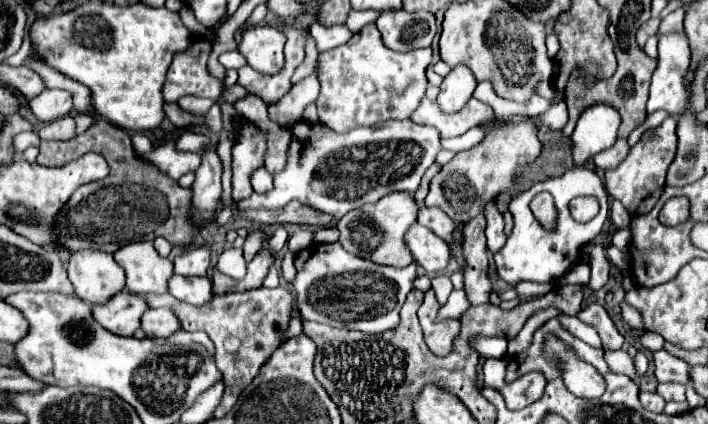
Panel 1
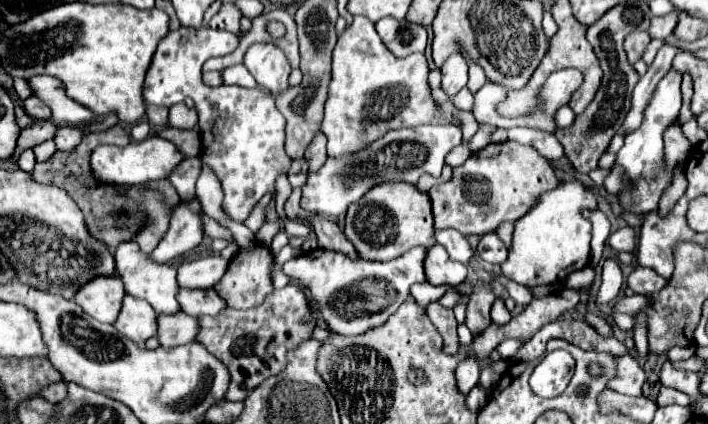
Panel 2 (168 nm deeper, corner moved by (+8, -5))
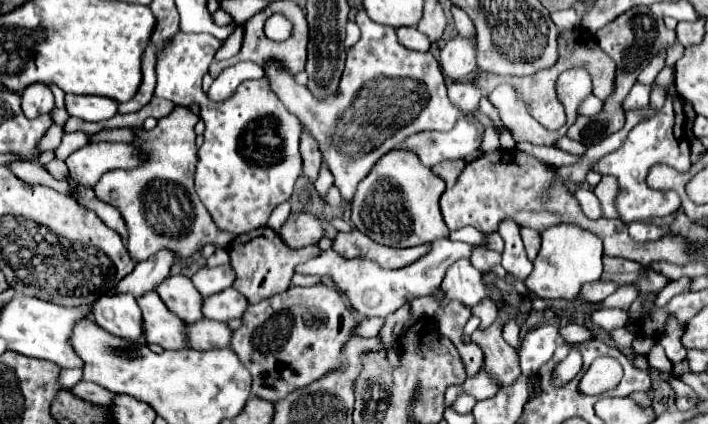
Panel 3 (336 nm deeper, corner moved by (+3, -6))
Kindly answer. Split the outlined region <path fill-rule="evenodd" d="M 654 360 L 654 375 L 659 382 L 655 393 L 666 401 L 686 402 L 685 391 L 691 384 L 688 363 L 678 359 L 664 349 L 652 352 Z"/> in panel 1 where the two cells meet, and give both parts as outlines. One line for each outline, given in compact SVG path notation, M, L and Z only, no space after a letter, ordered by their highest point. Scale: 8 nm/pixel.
M664 349L652 352L654 360L654 375L658 382L691 384L688 363L683 359L678 359L675 355L668 353Z
M662 382L658 383L655 393L662 396L666 401L677 401L678 403L686 402L685 391L686 385L682 383Z

